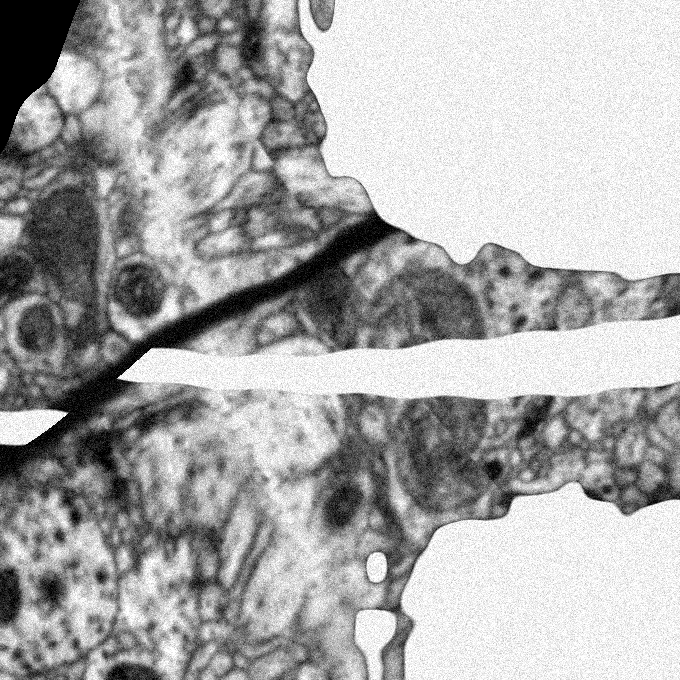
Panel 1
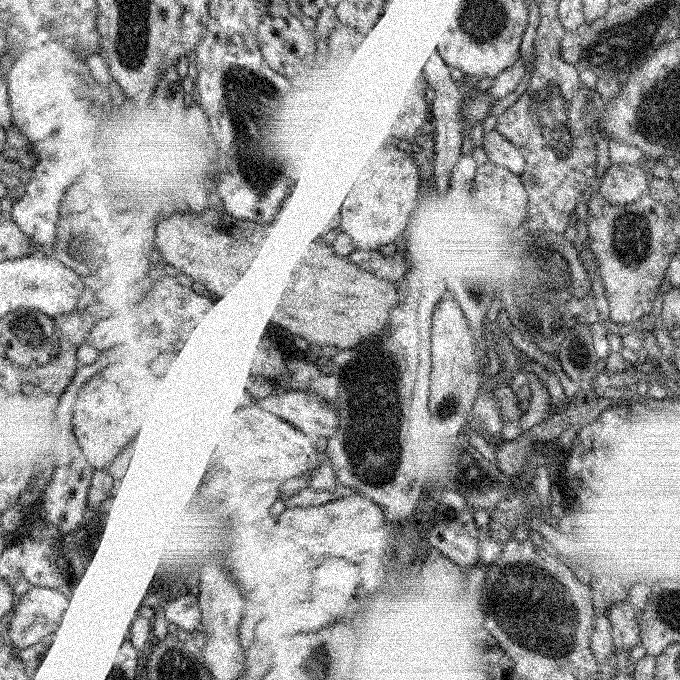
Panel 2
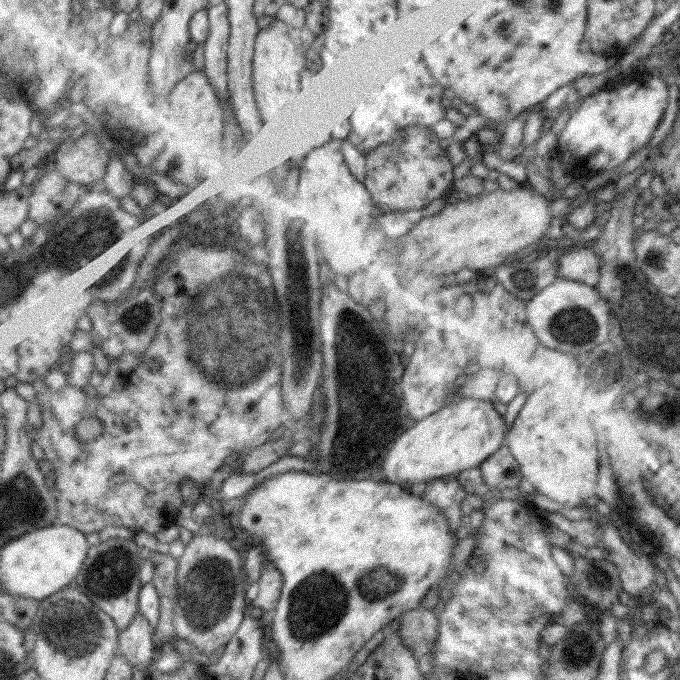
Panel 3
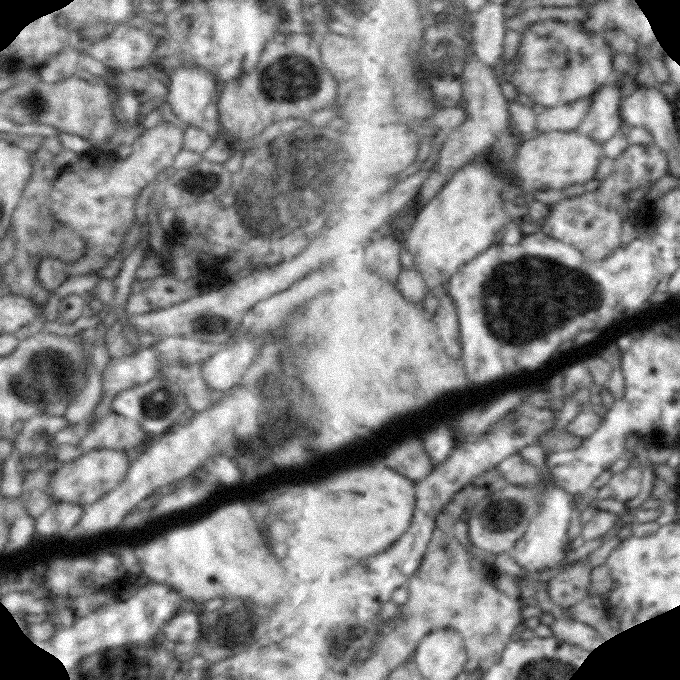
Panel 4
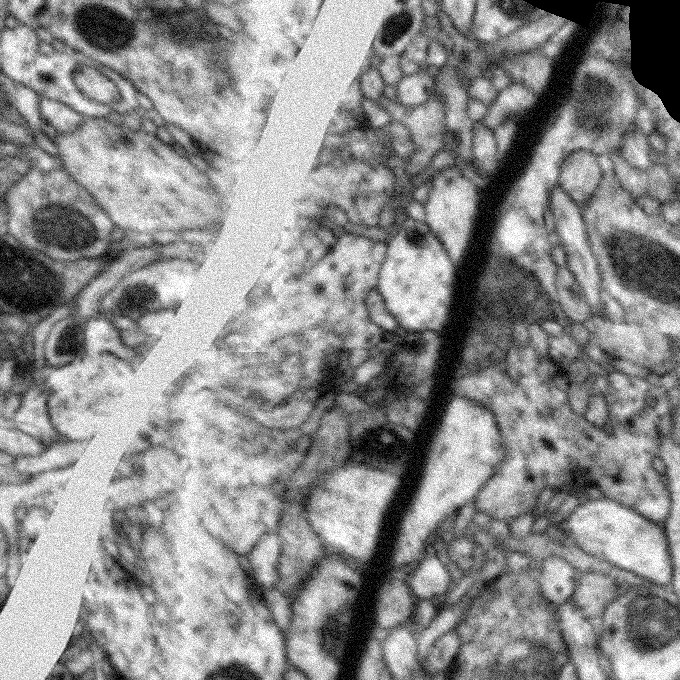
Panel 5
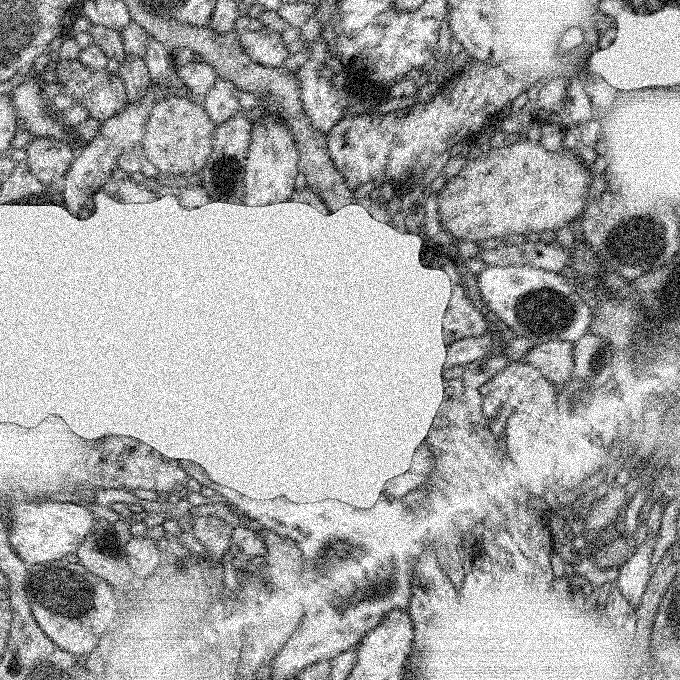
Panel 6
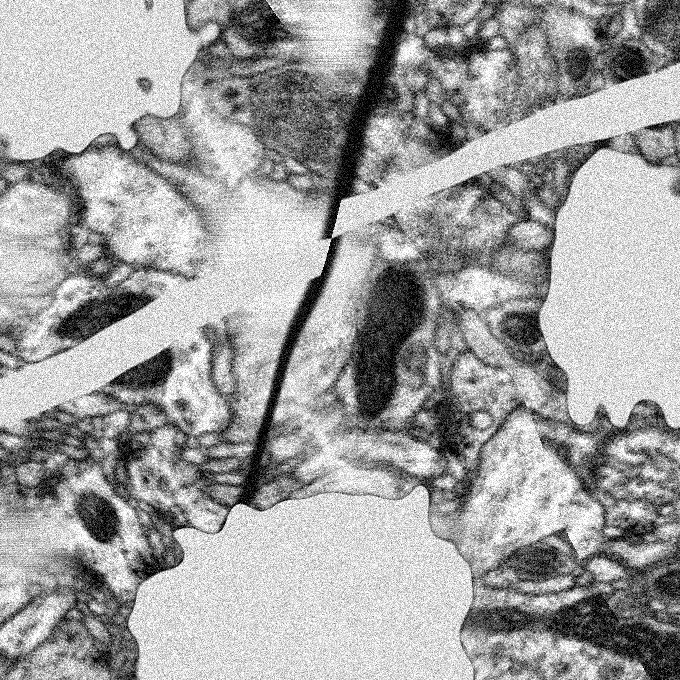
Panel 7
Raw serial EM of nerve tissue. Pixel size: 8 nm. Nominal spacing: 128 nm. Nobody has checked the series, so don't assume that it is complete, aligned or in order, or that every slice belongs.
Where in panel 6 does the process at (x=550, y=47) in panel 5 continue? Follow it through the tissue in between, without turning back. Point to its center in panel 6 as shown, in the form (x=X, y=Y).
(x=109, y=11)

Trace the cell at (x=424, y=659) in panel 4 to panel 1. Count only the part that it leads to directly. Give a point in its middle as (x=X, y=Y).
(x=71, y=78)

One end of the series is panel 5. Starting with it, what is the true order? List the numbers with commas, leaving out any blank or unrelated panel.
5, 6, 1, 3, 2, 4, 7

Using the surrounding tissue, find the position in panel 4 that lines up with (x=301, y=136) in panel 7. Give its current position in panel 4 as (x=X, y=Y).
(x=318, y=196)

